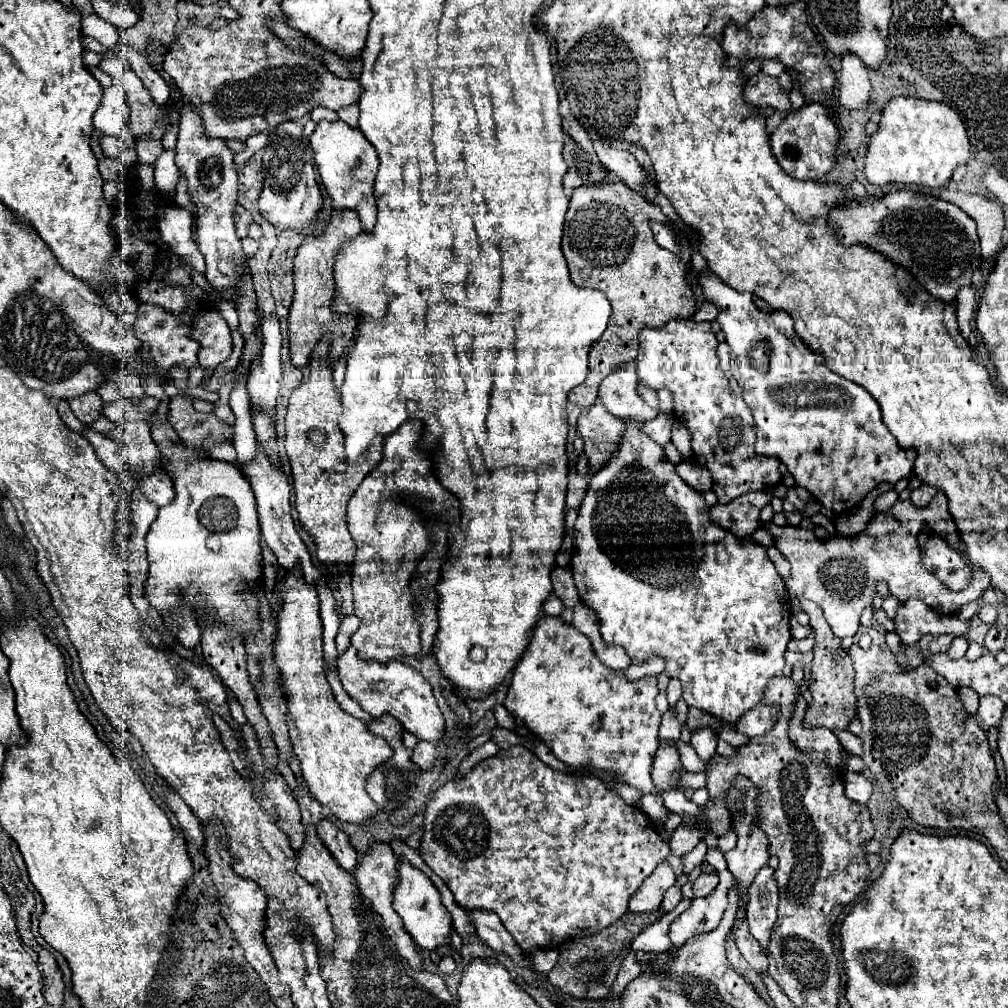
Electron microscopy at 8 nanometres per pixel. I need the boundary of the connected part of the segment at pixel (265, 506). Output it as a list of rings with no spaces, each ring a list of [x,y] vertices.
[[[258,444],[256,458],[252,462],[244,464],[244,476],[248,478],[248,482],[254,490],[254,496],[256,496],[262,536],[264,536],[266,544],[272,548],[272,552],[278,558],[278,564],[284,570],[288,570],[288,572],[294,570],[298,566],[298,556],[306,552],[306,546],[300,540],[300,536],[296,532],[296,526],[294,526],[294,520],[292,520],[292,514],[290,514],[290,504],[288,504],[290,490],[288,490],[288,484],[284,484],[284,474],[268,462],[266,454],[262,452],[262,446]]]

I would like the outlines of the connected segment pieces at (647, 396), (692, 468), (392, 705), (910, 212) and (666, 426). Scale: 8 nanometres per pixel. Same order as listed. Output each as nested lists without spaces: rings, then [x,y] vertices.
[[[638,380],[636,392],[640,392],[640,398],[644,398],[644,402],[646,402],[648,406],[652,406],[652,408],[658,408],[658,394],[656,394],[656,390],[648,388],[646,384],[640,384],[640,380]]]
[[[684,460],[678,466],[678,474],[698,492],[708,492],[712,488],[712,476],[708,468],[700,468],[700,464],[694,464],[694,460]]]
[[[350,646],[338,656],[338,676],[344,690],[362,706],[362,710],[372,714],[374,718],[392,714],[404,726],[404,730],[412,732],[414,736],[418,736],[418,724],[438,724],[440,708],[432,694],[432,686],[420,672],[400,660],[392,660],[390,664],[364,662],[358,660],[356,648]]]
[[[902,190],[902,192],[886,194],[876,202],[858,202],[856,200],[854,204],[850,202],[840,208],[834,208],[830,212],[830,222],[836,224],[836,232],[838,232],[838,238],[842,244],[846,244],[846,246],[866,244],[870,248],[876,248],[890,260],[908,268],[916,276],[916,280],[932,296],[940,298],[942,302],[954,302],[958,288],[962,284],[972,282],[972,272],[982,262],[978,234],[976,234],[976,222],[968,214],[964,214],[958,206],[944,202],[940,198],[934,198],[934,196],[922,196],[922,194]]]
[[[660,414],[654,420],[644,422],[644,432],[650,434],[652,440],[656,440],[660,446],[670,442],[670,430],[672,430],[674,418],[670,414]]]

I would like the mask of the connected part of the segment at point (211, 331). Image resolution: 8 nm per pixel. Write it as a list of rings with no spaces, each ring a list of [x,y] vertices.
[[[214,308],[196,312],[196,320],[192,320],[192,336],[200,344],[198,364],[204,370],[218,368],[232,352],[230,328]]]

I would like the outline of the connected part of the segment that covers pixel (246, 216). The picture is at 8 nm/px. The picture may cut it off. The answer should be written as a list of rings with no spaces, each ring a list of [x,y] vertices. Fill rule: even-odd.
[[[236,204],[234,220],[236,220],[236,234],[238,234],[238,238],[244,238],[244,236],[248,234],[248,226],[252,224],[252,216],[250,216],[250,212],[248,212],[244,206]]]

